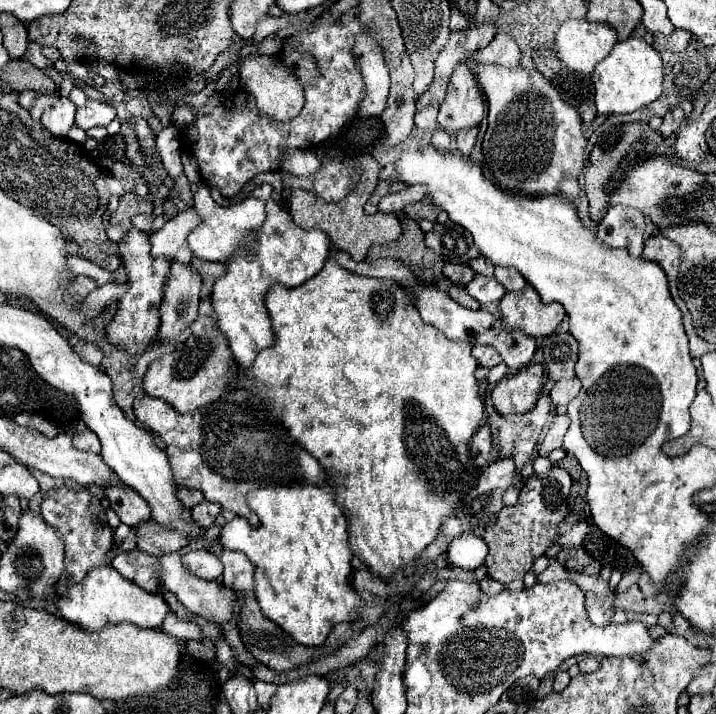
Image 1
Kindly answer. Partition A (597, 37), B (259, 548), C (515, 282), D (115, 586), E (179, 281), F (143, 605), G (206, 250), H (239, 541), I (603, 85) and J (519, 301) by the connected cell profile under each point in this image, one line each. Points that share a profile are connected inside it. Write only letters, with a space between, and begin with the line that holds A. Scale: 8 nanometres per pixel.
A
B H
C
D F
E
G
I
J

